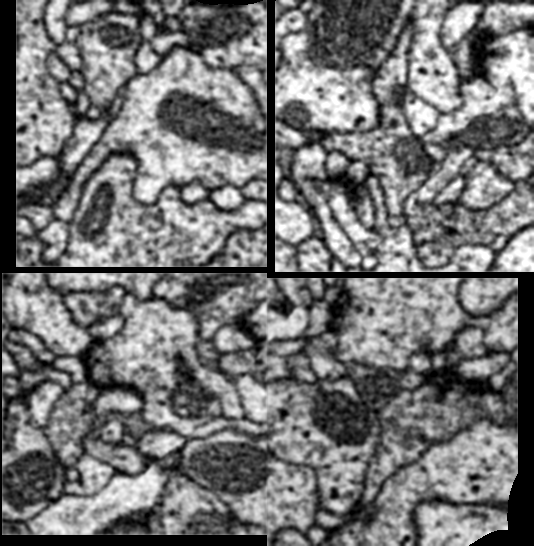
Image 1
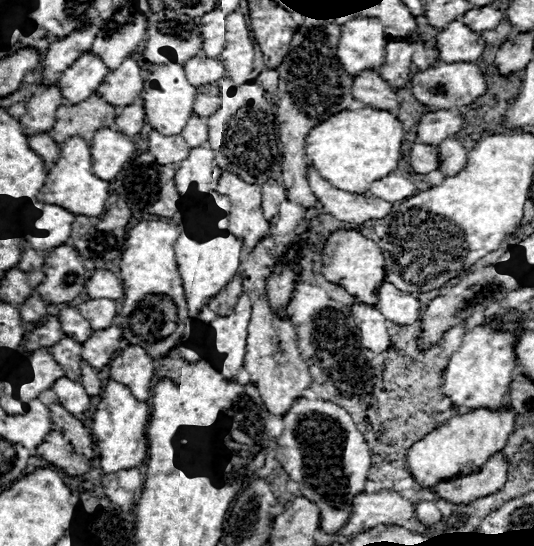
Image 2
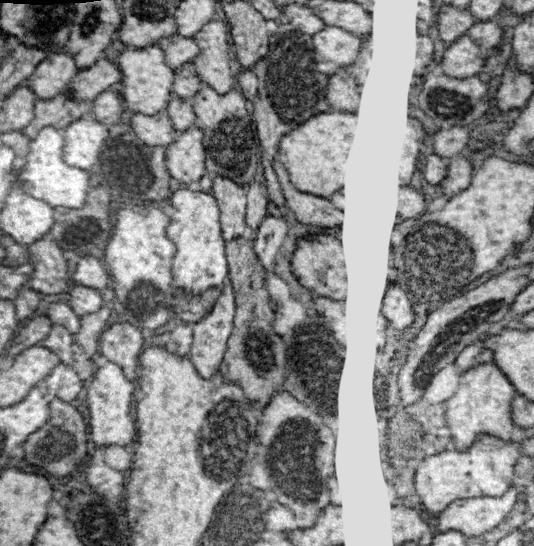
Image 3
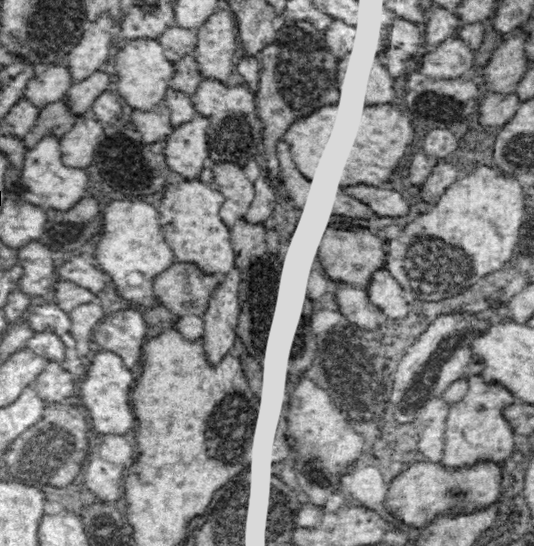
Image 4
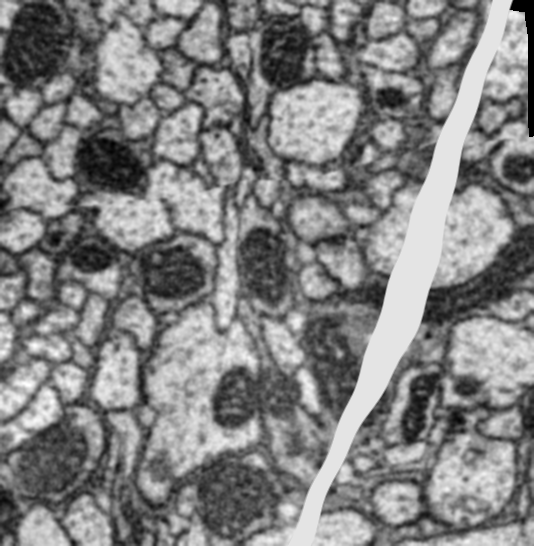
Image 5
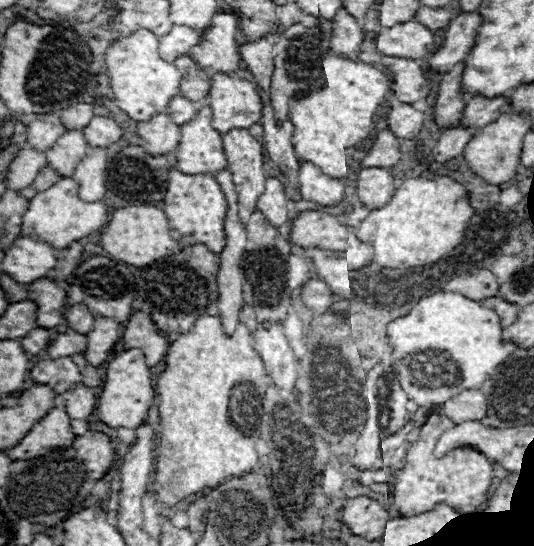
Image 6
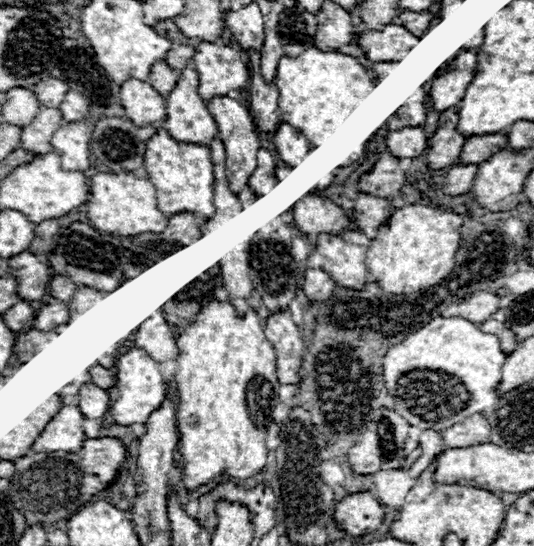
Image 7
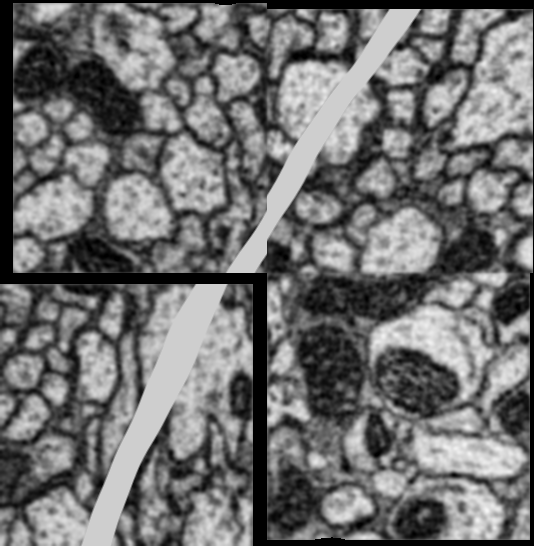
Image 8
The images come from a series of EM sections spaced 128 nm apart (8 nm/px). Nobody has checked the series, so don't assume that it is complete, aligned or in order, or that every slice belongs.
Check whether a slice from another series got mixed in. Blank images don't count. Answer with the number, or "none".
1

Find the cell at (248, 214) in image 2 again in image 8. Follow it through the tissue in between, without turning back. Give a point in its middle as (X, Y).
(247, 124)

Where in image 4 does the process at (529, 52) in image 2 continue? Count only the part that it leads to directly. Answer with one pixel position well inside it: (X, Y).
(497, 110)

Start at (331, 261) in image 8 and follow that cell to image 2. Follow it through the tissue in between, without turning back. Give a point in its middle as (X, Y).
(400, 308)

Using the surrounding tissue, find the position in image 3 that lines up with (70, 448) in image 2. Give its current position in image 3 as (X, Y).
(59, 434)

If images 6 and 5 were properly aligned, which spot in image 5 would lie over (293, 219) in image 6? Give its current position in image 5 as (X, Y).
(284, 197)

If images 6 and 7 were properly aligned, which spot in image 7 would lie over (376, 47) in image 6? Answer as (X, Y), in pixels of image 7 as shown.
(368, 50)

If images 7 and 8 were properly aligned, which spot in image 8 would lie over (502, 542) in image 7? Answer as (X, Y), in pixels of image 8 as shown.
(505, 535)

